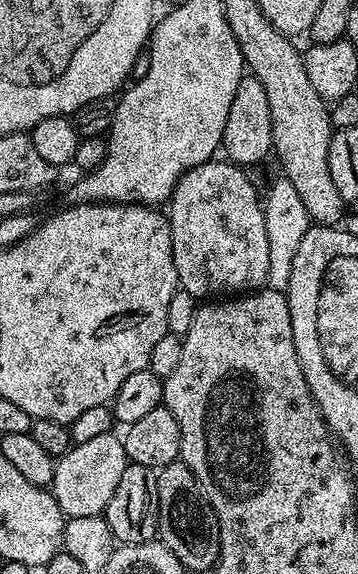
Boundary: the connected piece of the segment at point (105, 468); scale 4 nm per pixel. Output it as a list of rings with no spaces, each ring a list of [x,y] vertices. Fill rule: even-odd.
[[[111,432],[71,445],[55,461],[52,493],[60,512],[66,518],[105,515],[108,500],[112,500],[112,492],[116,492],[116,484],[120,484],[120,476],[124,476],[124,468],[128,464],[122,438],[116,435]]]

